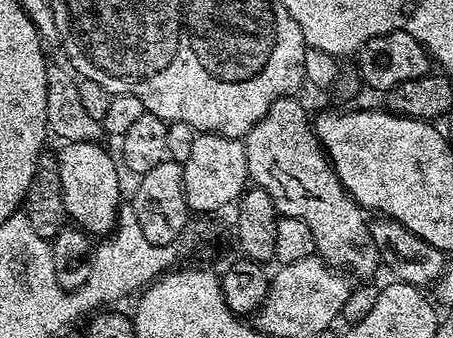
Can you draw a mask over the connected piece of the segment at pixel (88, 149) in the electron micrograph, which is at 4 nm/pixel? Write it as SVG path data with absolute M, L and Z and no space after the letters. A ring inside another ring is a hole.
M72 141L63 144L62 153L57 154L66 216L79 229L91 235L113 233L114 226L118 223L119 208L123 204L122 185L118 182L120 165L115 154L113 157L104 146L105 144L96 141L85 141L84 143Z

